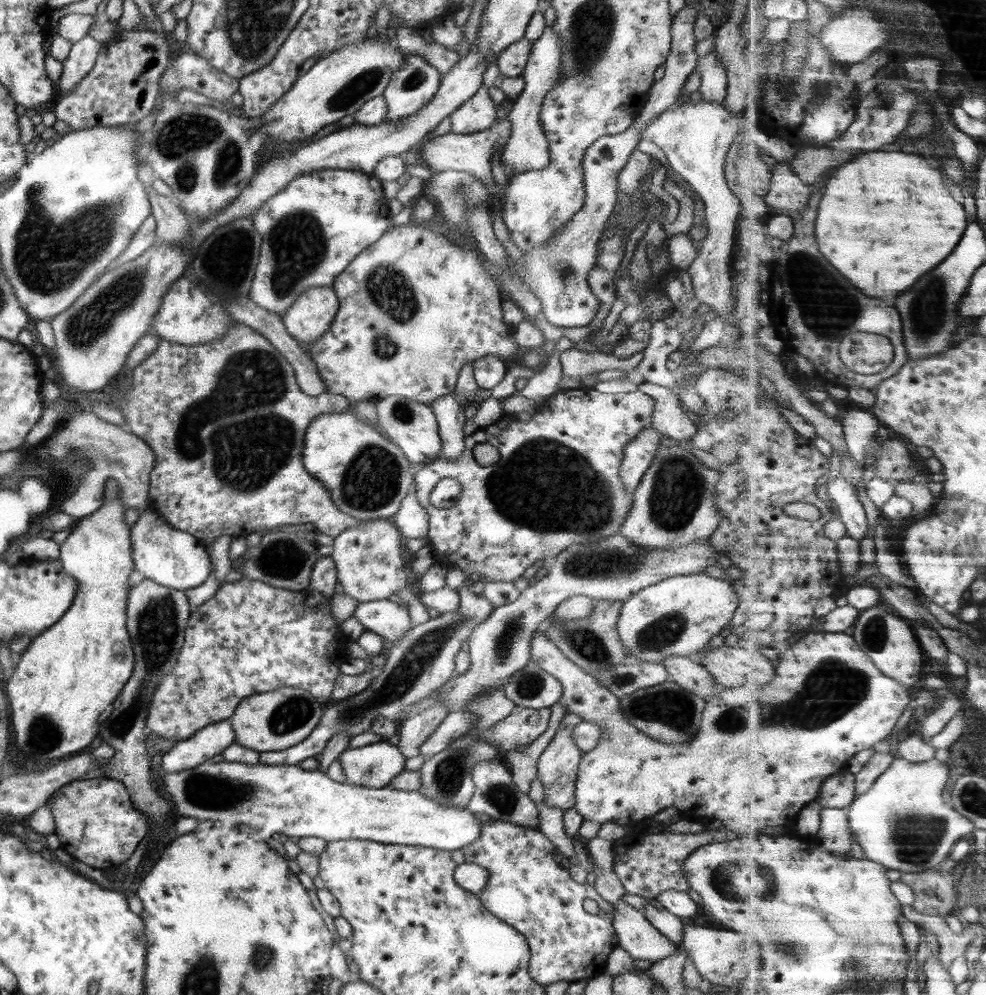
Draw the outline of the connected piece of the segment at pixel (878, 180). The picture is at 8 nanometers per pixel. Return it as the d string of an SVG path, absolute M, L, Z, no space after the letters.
M881 150L857 153L850 162L840 166L826 183L826 196L820 206L815 234L820 240L820 250L868 296L902 296L924 274L942 264L958 248L964 232L968 230L966 208L952 196L945 177L942 168L933 168L930 160L915 153Z

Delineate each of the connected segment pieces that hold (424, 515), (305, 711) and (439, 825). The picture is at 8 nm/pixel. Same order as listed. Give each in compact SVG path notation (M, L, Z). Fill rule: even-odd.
M414 489L402 499L394 515L394 526L402 539L428 539L429 516L426 509L416 500Z
M282 687L272 692L262 692L243 698L231 716L236 742L256 752L284 750L302 742L323 715L324 704L318 702L307 690Z
M210 761L177 773L165 773L162 781L163 790L173 798L177 812L182 817L192 817L199 822L220 820L224 824L234 824L234 828L248 826L254 830L252 834L258 832L260 838L264 834L264 840L279 832L296 838L315 836L327 841L355 838L382 844L408 844L453 851L474 842L480 836L480 827L483 825L467 807L442 806L419 791L396 790L389 786L377 789L352 786L334 781L320 770L309 771L298 766L246 766L238 762Z

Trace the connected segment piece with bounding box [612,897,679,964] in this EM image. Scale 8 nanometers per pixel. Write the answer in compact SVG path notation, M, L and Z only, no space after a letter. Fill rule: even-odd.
M622 897L614 906L612 922L619 938L616 946L626 950L633 960L649 960L654 964L679 949L652 926L641 910L628 905Z

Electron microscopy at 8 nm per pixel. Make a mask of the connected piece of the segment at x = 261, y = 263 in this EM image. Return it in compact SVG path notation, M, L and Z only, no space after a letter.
M322 169L293 178L282 192L264 202L264 206L251 216L262 244L249 297L264 310L281 318L307 288L332 287L336 276L360 251L374 244L390 228L391 218L382 182L374 174L367 175L359 170Z

